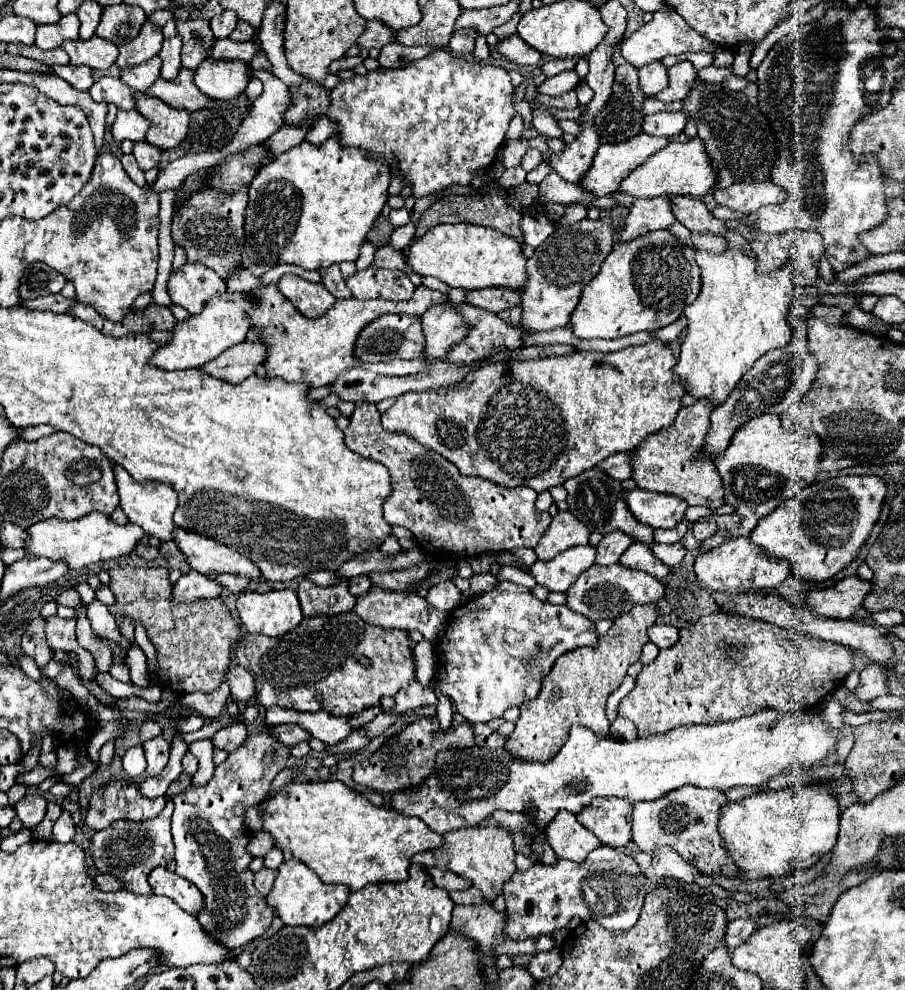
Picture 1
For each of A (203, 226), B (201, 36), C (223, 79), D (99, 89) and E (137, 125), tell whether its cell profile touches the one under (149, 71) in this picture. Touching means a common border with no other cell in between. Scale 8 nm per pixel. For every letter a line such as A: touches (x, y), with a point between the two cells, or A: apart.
A: apart
B: apart
C: apart
D: touches (126, 84)
E: apart

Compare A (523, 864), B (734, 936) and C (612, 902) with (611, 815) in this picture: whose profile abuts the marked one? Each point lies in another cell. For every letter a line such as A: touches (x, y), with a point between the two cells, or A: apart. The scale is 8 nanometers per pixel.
A: apart
B: apart
C: touches (611, 846)

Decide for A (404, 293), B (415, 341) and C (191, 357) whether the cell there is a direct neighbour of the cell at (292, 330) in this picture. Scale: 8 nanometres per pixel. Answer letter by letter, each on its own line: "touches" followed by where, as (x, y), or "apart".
A: touches (384, 298)
B: touches (375, 320)
C: touches (254, 307)

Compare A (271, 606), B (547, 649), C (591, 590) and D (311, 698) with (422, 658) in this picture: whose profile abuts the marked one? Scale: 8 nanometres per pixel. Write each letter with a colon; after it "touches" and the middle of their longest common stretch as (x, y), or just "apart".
A: apart
B: touches (436, 658)
C: apart
D: touches (414, 667)

